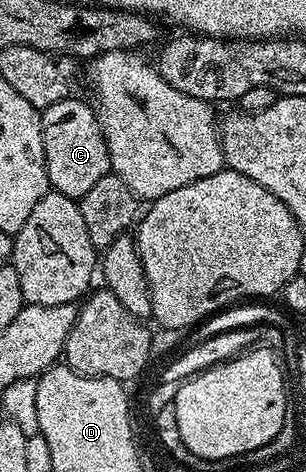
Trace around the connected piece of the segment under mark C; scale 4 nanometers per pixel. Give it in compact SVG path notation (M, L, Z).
M67 98L48 106L41 113L44 138L44 162L48 170L50 187L73 200L81 200L100 178L112 172L110 155L98 113L82 100Z

